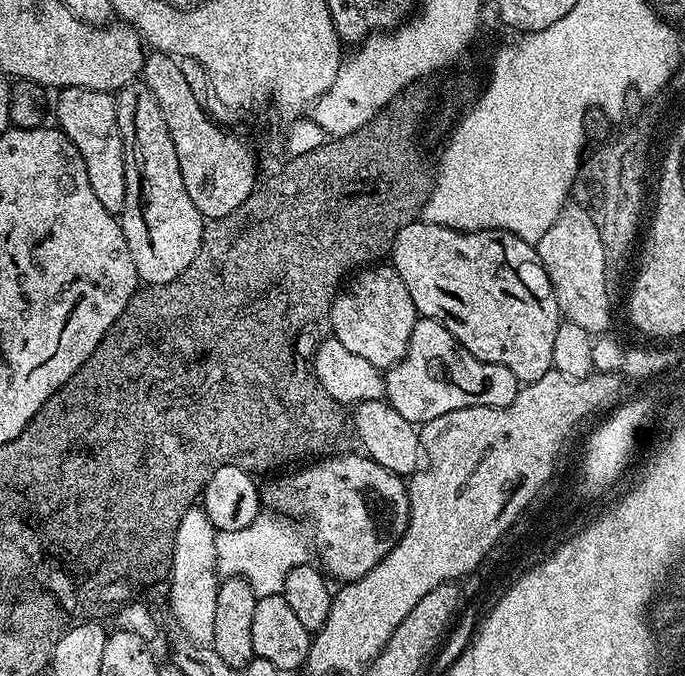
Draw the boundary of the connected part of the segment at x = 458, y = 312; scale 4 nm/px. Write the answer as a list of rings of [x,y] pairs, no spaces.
[[[417,222],[398,230],[390,264],[406,282],[417,313],[446,326],[467,355],[506,366],[524,384],[553,371],[554,334],[562,317],[550,278],[529,241],[501,228],[459,232]]]

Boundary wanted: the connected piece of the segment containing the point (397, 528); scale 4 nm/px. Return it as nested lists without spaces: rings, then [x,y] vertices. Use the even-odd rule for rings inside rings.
[[[366,454],[359,455],[329,455],[307,466],[297,467],[293,471],[297,471],[293,476],[277,475],[275,477],[277,480],[272,484],[272,500],[278,507],[285,508],[288,512],[297,512],[300,516],[309,516],[316,523],[316,528],[320,531],[318,564],[333,581],[334,579],[340,580],[339,582],[357,580],[370,570],[374,570],[374,566],[378,566],[386,558],[392,545],[400,541],[408,525],[410,506],[405,477],[395,476],[394,473],[386,471]]]

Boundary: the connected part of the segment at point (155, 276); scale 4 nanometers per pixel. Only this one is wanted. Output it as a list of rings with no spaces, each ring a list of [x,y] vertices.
[[[137,78],[115,93],[115,97],[126,166],[126,202],[118,216],[120,228],[130,246],[137,277],[148,286],[165,284],[178,278],[194,262],[206,221],[198,206],[190,202],[190,194],[186,194],[174,138],[170,138],[162,106],[158,106],[150,86]]]

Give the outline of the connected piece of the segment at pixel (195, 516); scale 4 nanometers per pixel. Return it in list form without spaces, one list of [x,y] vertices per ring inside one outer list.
[[[193,506],[182,514],[182,522],[178,522],[176,531],[176,545],[172,555],[172,571],[168,588],[168,608],[172,611],[172,620],[188,636],[201,636],[201,641],[212,639],[214,630],[214,606],[216,605],[216,589],[218,587],[218,573],[216,570],[216,534],[210,518],[203,507]]]

